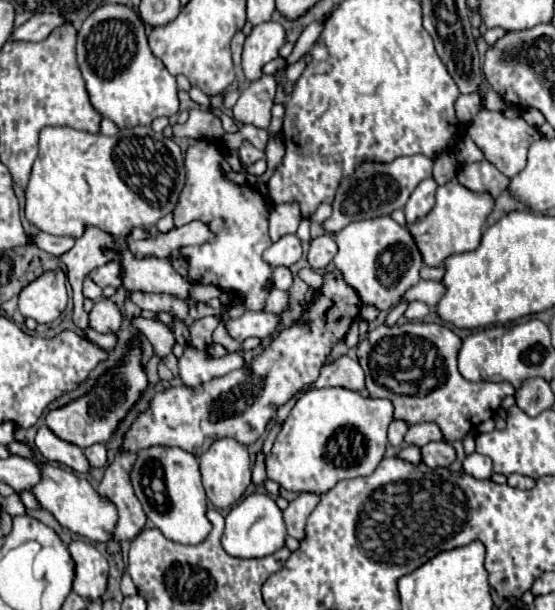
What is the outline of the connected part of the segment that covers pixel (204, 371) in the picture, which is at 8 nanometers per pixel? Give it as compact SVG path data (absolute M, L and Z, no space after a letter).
M186 346L184 356L180 358L180 378L186 386L196 388L242 366L244 366L242 354L226 354L224 358L210 360L206 358L206 352L198 352Z

